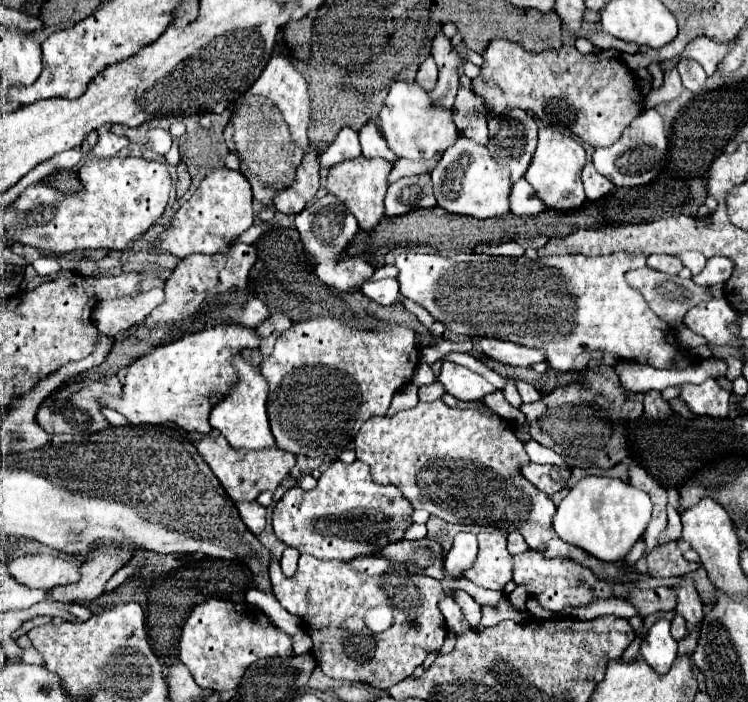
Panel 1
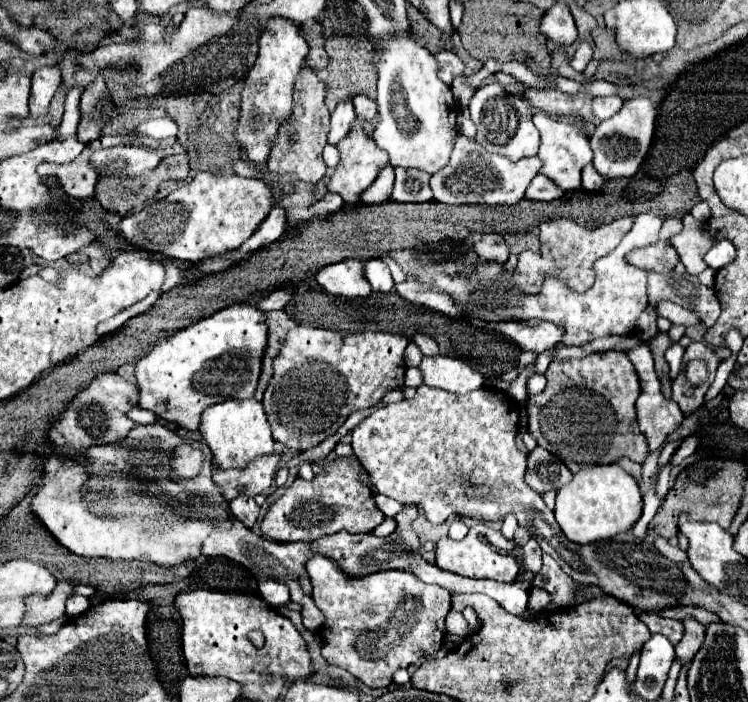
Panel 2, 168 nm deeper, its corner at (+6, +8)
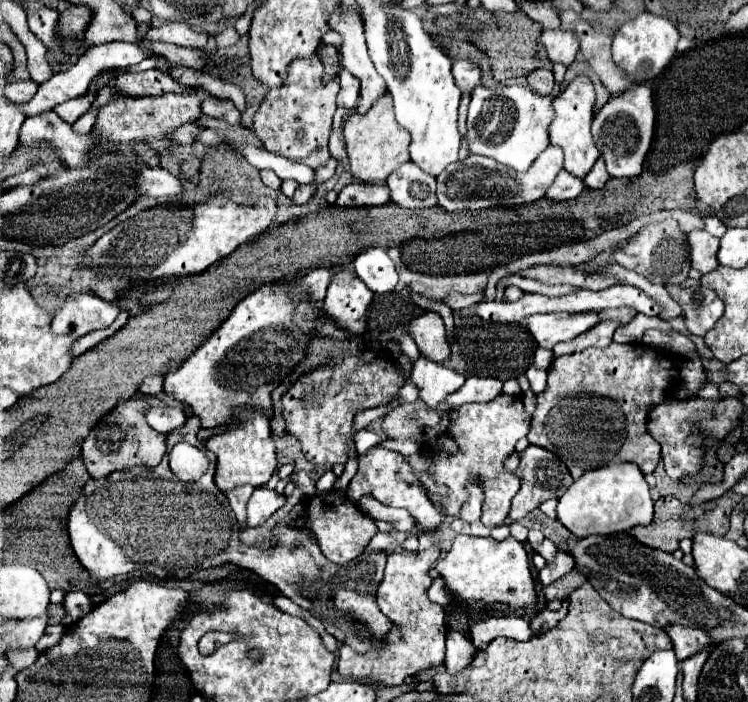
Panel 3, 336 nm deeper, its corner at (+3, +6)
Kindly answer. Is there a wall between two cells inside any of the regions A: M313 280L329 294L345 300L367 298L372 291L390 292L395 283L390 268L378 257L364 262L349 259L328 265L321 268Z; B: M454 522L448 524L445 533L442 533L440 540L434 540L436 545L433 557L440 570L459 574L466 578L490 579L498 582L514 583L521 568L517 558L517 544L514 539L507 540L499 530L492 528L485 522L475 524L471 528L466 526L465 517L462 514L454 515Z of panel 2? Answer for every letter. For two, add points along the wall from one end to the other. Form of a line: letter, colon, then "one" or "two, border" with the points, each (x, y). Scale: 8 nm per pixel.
A: two, border (363, 262), (363, 277), (373, 290)
B: two, border (469, 528), (461, 539), (454, 539), (445, 532)

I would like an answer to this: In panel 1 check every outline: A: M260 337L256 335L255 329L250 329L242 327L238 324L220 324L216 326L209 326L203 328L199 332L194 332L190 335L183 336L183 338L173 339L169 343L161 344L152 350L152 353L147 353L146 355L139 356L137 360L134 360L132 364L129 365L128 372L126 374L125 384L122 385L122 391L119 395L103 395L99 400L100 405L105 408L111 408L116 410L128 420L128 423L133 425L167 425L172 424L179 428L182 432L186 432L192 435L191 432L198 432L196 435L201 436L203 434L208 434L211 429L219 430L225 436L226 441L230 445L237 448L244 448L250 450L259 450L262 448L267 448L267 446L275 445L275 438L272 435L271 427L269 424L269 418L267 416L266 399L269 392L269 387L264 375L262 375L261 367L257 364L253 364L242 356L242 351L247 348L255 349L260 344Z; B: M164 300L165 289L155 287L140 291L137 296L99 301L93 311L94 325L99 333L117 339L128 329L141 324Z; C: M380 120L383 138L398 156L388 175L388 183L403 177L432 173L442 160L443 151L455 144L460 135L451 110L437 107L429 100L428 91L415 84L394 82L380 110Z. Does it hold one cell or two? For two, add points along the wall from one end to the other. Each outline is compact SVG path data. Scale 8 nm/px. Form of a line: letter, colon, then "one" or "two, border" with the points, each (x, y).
A: two, border (240, 354), (230, 358), (234, 381), (209, 411), (208, 425), (211, 428)
B: one
C: two, border (442, 153), (438, 152), (429, 159), (424, 160), (407, 157), (400, 157), (398, 159)

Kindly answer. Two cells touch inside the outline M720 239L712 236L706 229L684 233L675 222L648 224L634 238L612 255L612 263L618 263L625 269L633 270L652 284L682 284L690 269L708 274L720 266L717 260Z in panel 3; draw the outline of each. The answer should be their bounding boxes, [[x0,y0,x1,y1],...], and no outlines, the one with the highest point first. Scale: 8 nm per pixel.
[[612,222,691,284],[686,229,720,274]]

